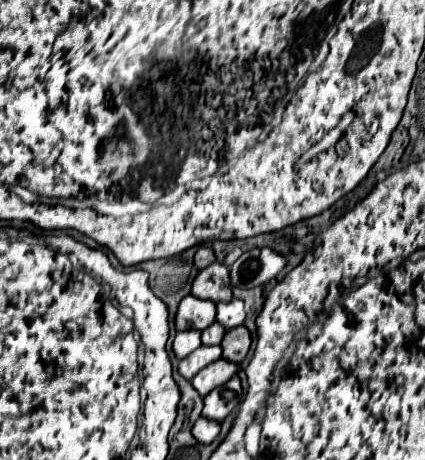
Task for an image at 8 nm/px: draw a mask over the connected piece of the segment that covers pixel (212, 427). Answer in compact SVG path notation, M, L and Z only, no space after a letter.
M200 416L192 426L192 436L202 444L210 444L218 434L220 434L220 424L216 420L208 420L204 416Z

